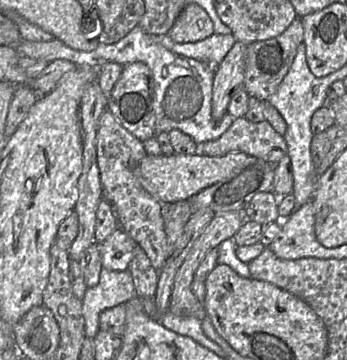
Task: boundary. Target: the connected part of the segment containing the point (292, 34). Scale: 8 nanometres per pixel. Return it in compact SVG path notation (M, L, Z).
M296 18L292 24L280 35L247 44L246 70L243 88L250 97L261 101L267 99L276 92L281 81L288 73L298 46L304 43L303 24L301 18Z

